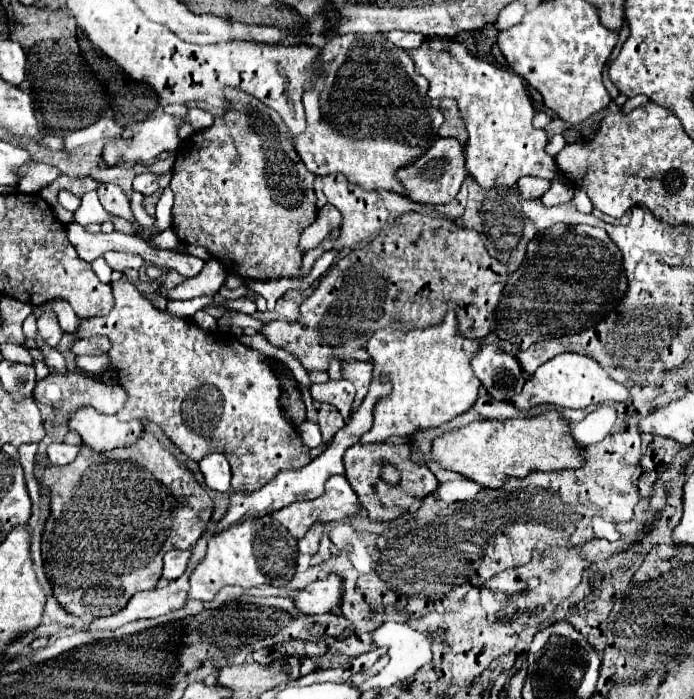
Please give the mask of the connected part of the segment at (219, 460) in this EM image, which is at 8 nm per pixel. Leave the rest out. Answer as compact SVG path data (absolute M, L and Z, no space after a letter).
M208 454L200 460L200 472L204 474L206 486L216 492L230 490L230 464L224 454Z

